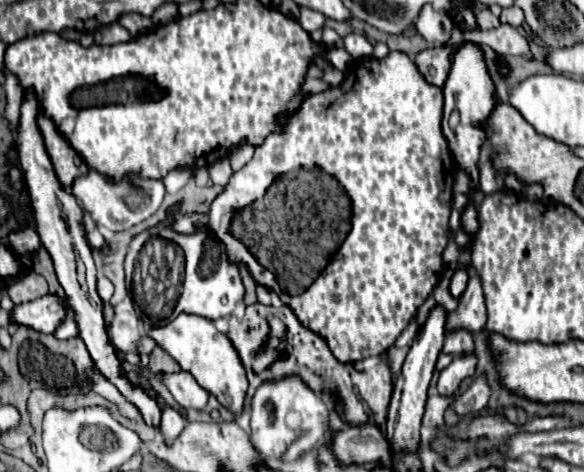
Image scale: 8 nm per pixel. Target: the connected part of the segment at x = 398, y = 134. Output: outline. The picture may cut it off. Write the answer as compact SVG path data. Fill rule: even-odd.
M391 52L387 58L383 60L377 60L377 58L359 58L359 60L353 60L349 64L349 70L345 74L345 80L343 84L339 84L337 88L331 88L327 92L321 92L321 94L309 94L301 106L301 110L297 114L293 114L285 126L285 130L281 134L271 134L267 136L267 140L255 148L255 154L251 158L251 162L247 162L239 172L235 172L229 180L229 188L219 194L215 198L215 202L211 204L211 210L207 214L191 214L191 216L179 216L175 220L175 230L177 232L193 232L197 226L207 226L211 230L211 234L215 234L227 248L227 254L233 262L245 262L251 276L255 278L255 282L267 286L267 288L273 288L279 298L293 308L293 312L297 314L297 318L301 320L303 326L311 328L313 332L317 332L319 336L323 336L331 348L331 352L335 354L337 360L341 362L357 362L357 360L365 360L369 356L379 356L383 354L395 340L397 336L405 330L405 326L409 324L409 320L415 316L417 308L425 302L425 298L429 296L429 292L435 288L435 284L439 282L439 274L443 272L443 260L441 260L441 254L447 246L447 222L449 222L449 212L451 212L451 198L453 198L453 180L455 180L455 168L453 168L453 160L449 160L449 148L447 148L447 140L441 132L441 114L443 114L443 90L437 88L437 86L431 86L427 84L427 80L421 76L421 72L417 70L417 66L409 60L409 56L401 54L401 52ZM305 162L311 162L311 164L317 164L319 168L323 168L327 174L331 174L333 178L337 178L337 182L345 188L349 200L351 200L351 230L347 234L347 238L343 240L343 244L339 246L339 250L335 252L335 256L329 260L329 264L323 268L323 272L317 276L317 280L301 294L295 294L291 296L289 292L281 290L275 274L267 268L263 268L255 258L253 254L249 252L249 248L239 240L235 238L229 230L231 230L231 222L235 218L235 212L237 208L245 208L249 204L253 204L257 200L257 194L261 192L267 192L267 188L273 184L273 180L277 176L281 176L283 172L289 172L291 168L295 166L303 166Z

